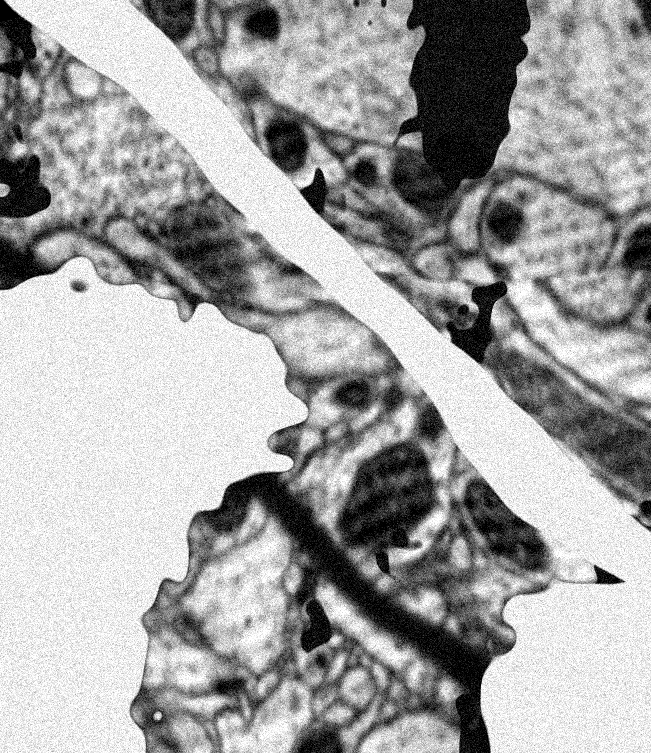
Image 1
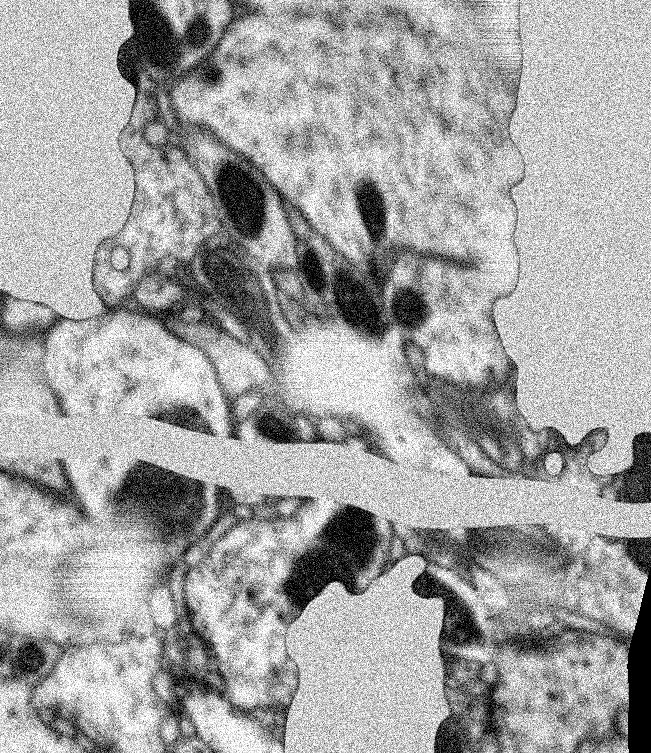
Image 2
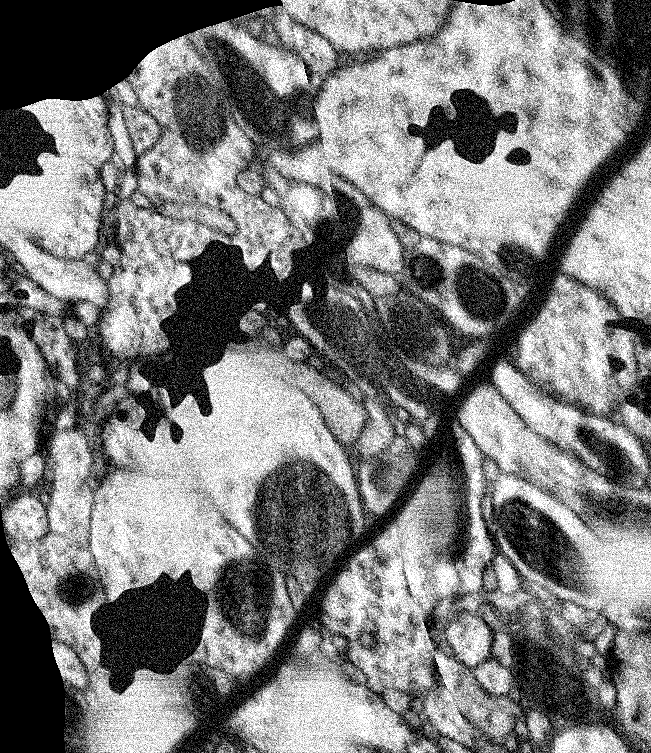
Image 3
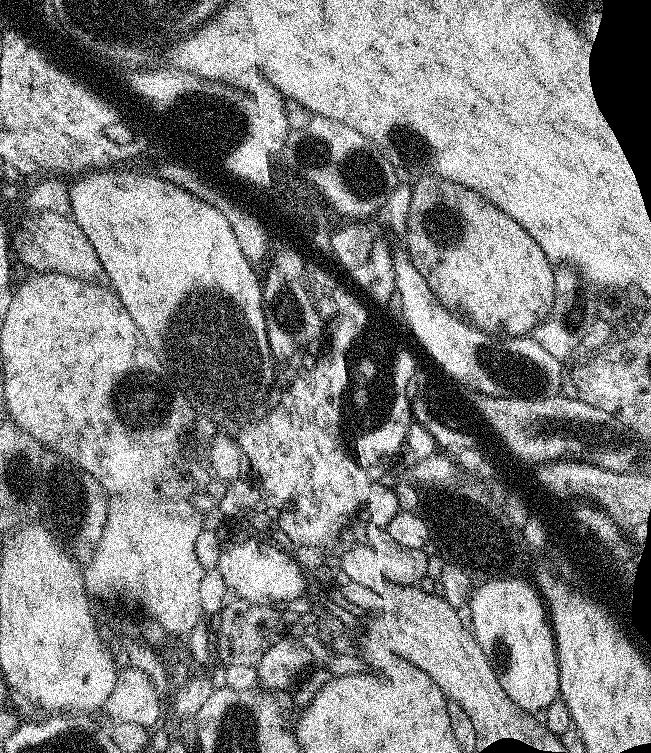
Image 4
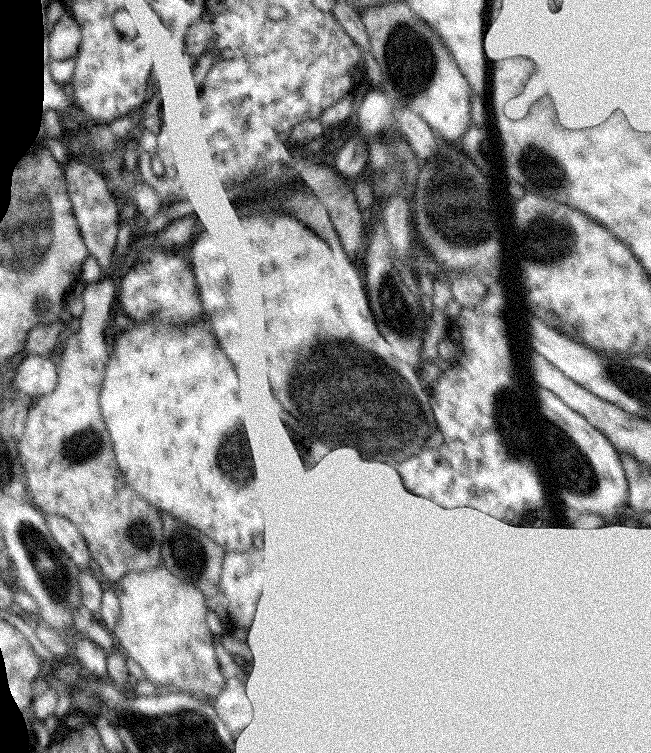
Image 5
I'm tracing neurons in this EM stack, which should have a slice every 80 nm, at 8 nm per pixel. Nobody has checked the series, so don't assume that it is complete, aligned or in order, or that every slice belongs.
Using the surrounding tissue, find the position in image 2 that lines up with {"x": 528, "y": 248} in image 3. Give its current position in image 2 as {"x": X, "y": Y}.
{"x": 386, "y": 197}

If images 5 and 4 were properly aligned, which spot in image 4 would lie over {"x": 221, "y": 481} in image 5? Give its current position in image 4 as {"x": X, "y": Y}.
{"x": 118, "y": 416}

